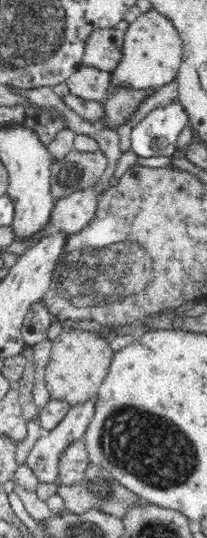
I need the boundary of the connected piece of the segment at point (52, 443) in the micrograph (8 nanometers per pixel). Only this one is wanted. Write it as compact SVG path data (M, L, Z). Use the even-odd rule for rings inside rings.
M96 399L72 405L56 428L49 430L47 436L37 438L24 464L32 469L38 482L60 484L61 456L73 442L84 438L88 424L94 418L94 404Z

